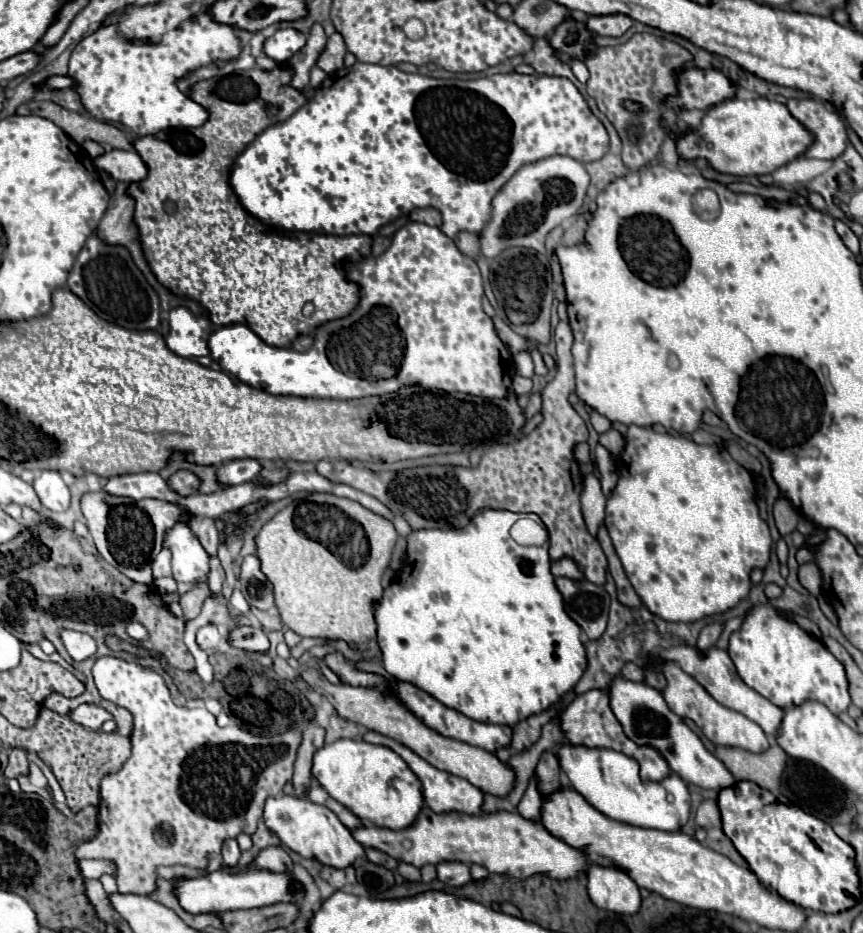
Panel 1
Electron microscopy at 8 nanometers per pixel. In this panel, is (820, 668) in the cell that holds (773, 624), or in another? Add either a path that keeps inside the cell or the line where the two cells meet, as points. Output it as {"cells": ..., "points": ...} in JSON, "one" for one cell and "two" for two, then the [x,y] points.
{"cells":"one","points":[[797,641],[821,667]]}

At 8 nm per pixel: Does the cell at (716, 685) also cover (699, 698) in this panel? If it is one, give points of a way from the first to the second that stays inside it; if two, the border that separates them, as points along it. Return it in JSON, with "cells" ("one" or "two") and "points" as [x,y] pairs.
{"cells":"two","points":[[678,665],[686,674],[692,676],[698,684],[701,684],[714,700],[732,710],[736,710],[736,712],[740,712],[740,714],[744,714]]}

